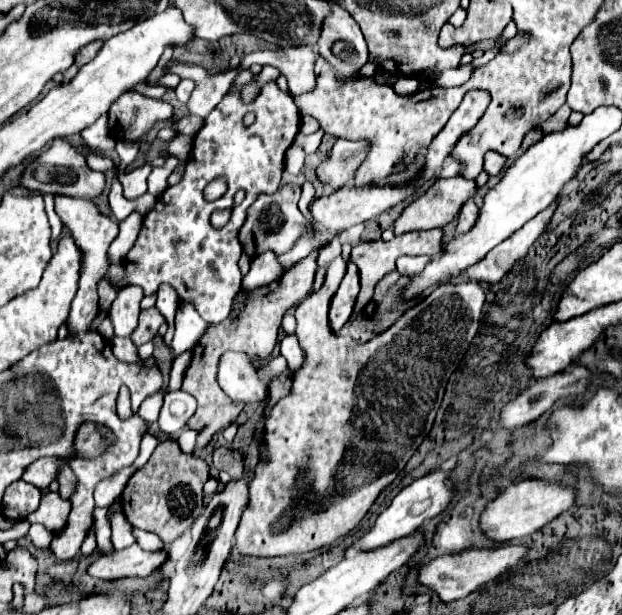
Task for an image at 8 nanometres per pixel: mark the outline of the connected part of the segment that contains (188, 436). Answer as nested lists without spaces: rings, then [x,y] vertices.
[[[186,426],[182,432],[178,432],[176,440],[182,444],[182,446],[180,446],[182,450],[192,452],[192,450],[194,450],[194,444],[196,444],[196,436],[198,436],[198,432],[194,432],[194,430],[190,430],[190,428]]]

